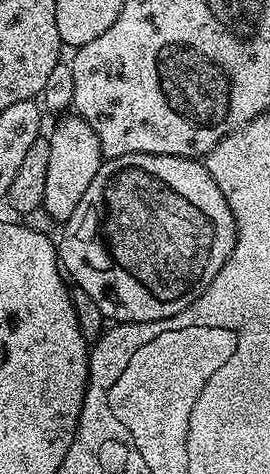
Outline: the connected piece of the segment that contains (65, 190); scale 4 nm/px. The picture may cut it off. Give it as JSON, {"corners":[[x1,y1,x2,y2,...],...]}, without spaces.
{"corners":[[70,115,65,117,53,129,53,134,47,137,49,154,47,155,47,187,43,195,43,208,52,215,53,220,64,223,79,207,79,199,91,187,91,179,99,171,101,162,101,144,99,135,91,131,91,123,87,123,82,117]]}

